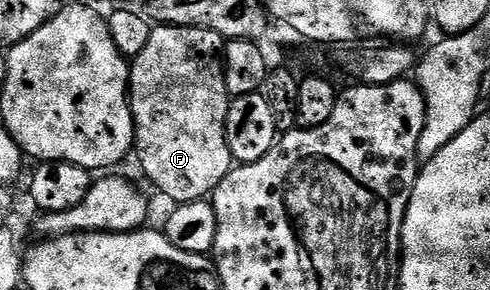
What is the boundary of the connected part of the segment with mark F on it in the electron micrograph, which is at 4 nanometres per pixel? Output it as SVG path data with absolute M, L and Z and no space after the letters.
M156 25L150 35L150 43L142 50L130 65L130 100L132 103L132 118L136 124L136 139L134 142L134 157L140 160L140 169L148 176L148 181L160 193L165 193L172 203L182 201L205 200L222 179L226 179L228 172L234 168L234 162L230 155L230 147L226 143L226 115L228 114L228 88L224 78L224 66L222 64L222 39L214 31L199 29L198 27L186 27L185 25Z

